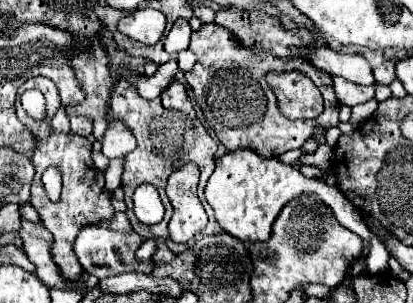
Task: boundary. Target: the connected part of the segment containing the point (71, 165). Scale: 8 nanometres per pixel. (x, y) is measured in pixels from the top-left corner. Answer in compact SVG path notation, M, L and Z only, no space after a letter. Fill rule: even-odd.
M36 76L36 78L30 78L26 80L20 90L18 90L18 102L16 102L16 116L18 120L30 128L30 132L34 132L34 138L36 138L36 146L34 146L34 156L32 156L32 164L36 168L36 176L34 176L34 182L32 182L32 198L30 198L30 204L36 208L36 212L40 214L40 220L42 224L48 228L48 232L54 236L54 242L52 242L52 260L58 264L58 268L62 270L62 276L64 280L78 280L82 274L84 274L84 268L78 264L78 258L74 256L74 240L80 232L82 226L86 224L93 224L100 221L108 221L114 215L114 208L112 208L112 192L108 192L104 188L104 172L100 172L98 168L94 168L94 162L90 158L92 154L92 144L82 138L82 136L76 136L76 134L56 134L50 126L50 122L36 122L32 118L28 118L28 114L24 112L24 108L20 106L20 96L22 92L30 90L30 88L38 88L44 96L46 96L46 114L48 118L52 118L58 108L60 108L60 94L58 94L58 88L56 84L50 80L50 78L44 78L44 76ZM48 166L60 166L62 170L62 182L64 182L64 188L62 188L62 200L60 202L50 202L46 198L46 192L42 188L42 172L48 168Z

